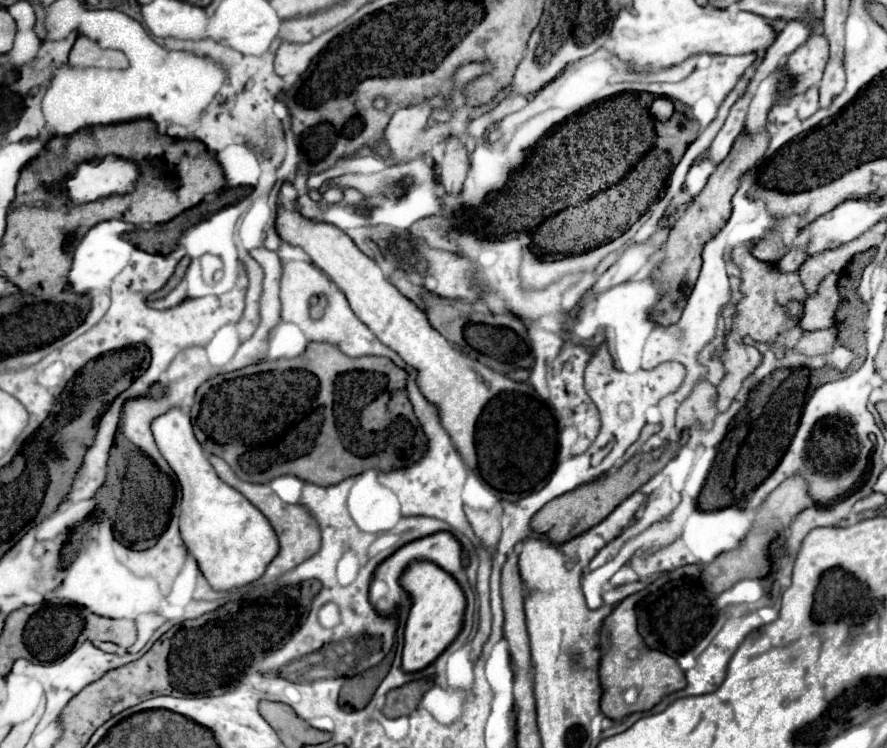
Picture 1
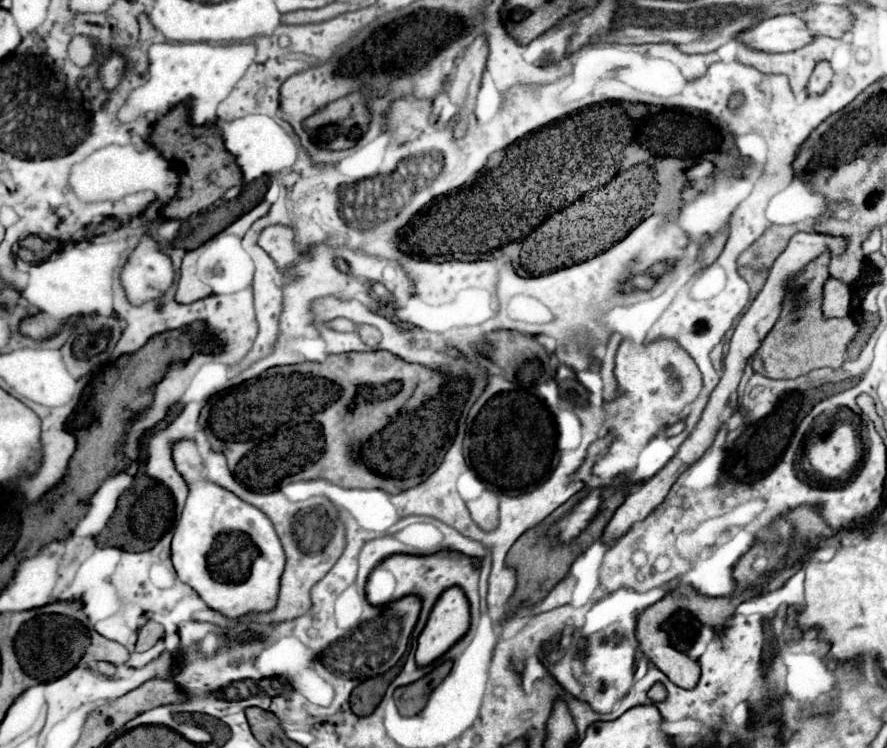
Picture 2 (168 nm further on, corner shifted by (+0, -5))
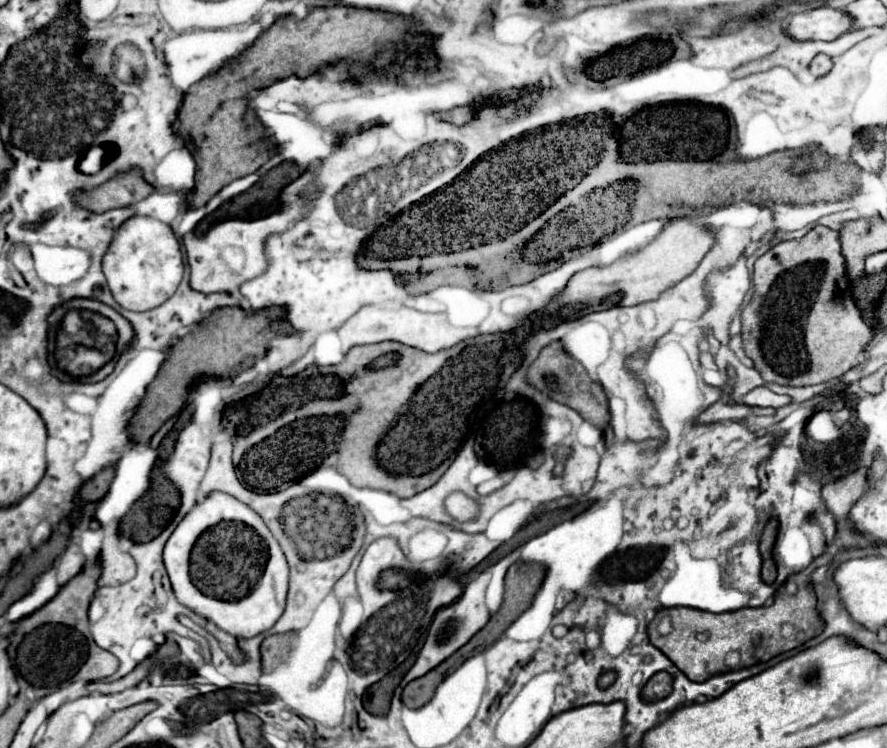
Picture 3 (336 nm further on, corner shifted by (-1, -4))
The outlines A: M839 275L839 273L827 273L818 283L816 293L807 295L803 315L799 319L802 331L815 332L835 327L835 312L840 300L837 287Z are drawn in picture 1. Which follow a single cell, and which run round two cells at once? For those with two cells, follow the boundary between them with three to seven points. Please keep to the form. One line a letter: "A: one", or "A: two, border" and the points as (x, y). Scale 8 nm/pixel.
A: one

